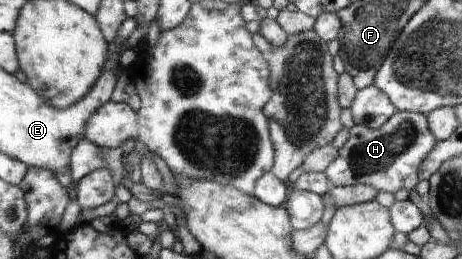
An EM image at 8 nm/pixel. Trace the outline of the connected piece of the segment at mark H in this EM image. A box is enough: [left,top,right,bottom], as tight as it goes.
[324,111,435,194]

